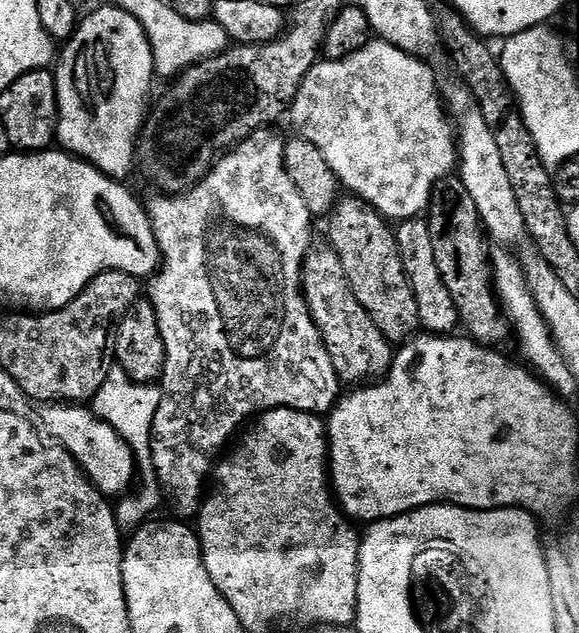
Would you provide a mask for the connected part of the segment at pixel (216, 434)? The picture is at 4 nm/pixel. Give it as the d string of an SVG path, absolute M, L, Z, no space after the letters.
M269 127L260 128L247 140L242 140L225 154L219 155L210 173L196 187L177 194L155 195L155 200L148 204L152 230L156 234L160 257L160 267L157 273L149 277L148 280L148 284L150 284L148 299L150 305L156 310L160 334L164 338L166 347L166 361L160 381L162 397L159 408L155 412L155 420L152 422L148 460L154 463L154 476L158 479L163 494L170 499L171 506L179 512L177 515L182 518L190 518L197 513L200 501L204 496L202 486L205 482L207 485L208 475L212 470L212 461L223 451L221 448L226 443L229 445L235 439L236 433L243 427L241 424L246 419L249 421L269 408L296 408L299 412L326 414L340 398L340 391L338 392L340 381L332 366L330 350L324 346L320 330L315 326L314 319L310 317L306 299L302 296L302 261L306 259L306 253L312 247L312 241L310 241L312 217L304 198L300 198L300 192L288 178L283 160L286 143L283 137L280 138L276 133L270 131L274 130Z

